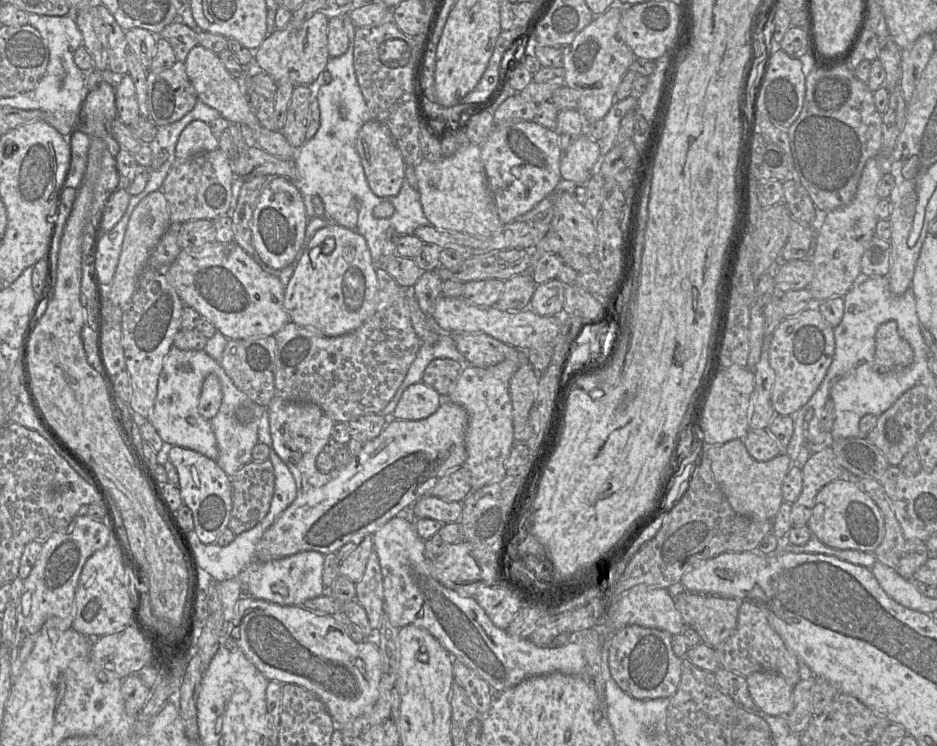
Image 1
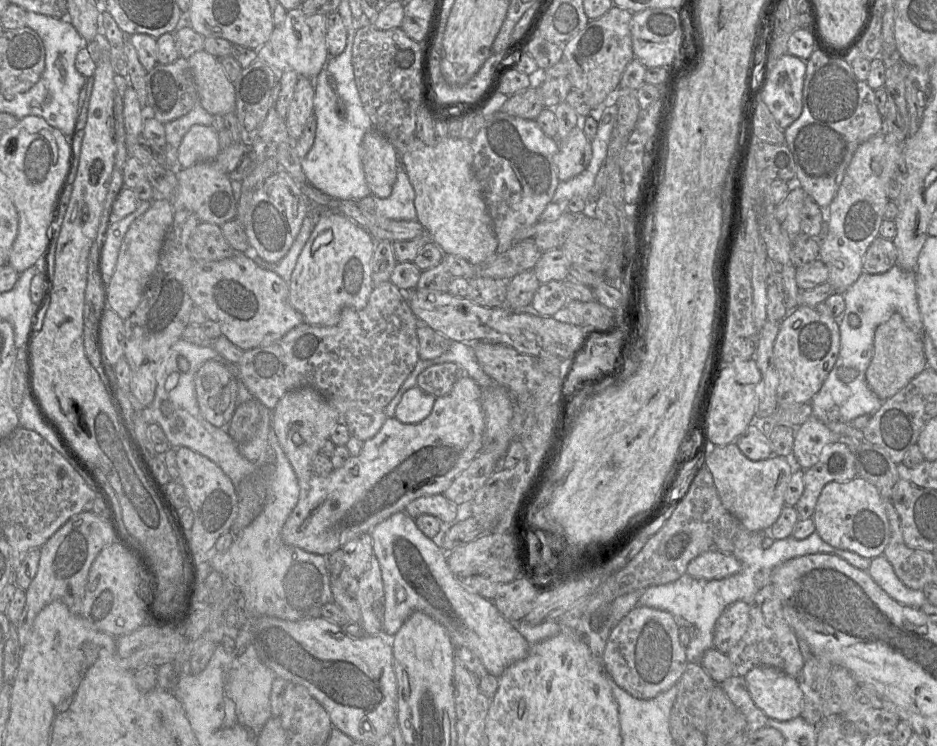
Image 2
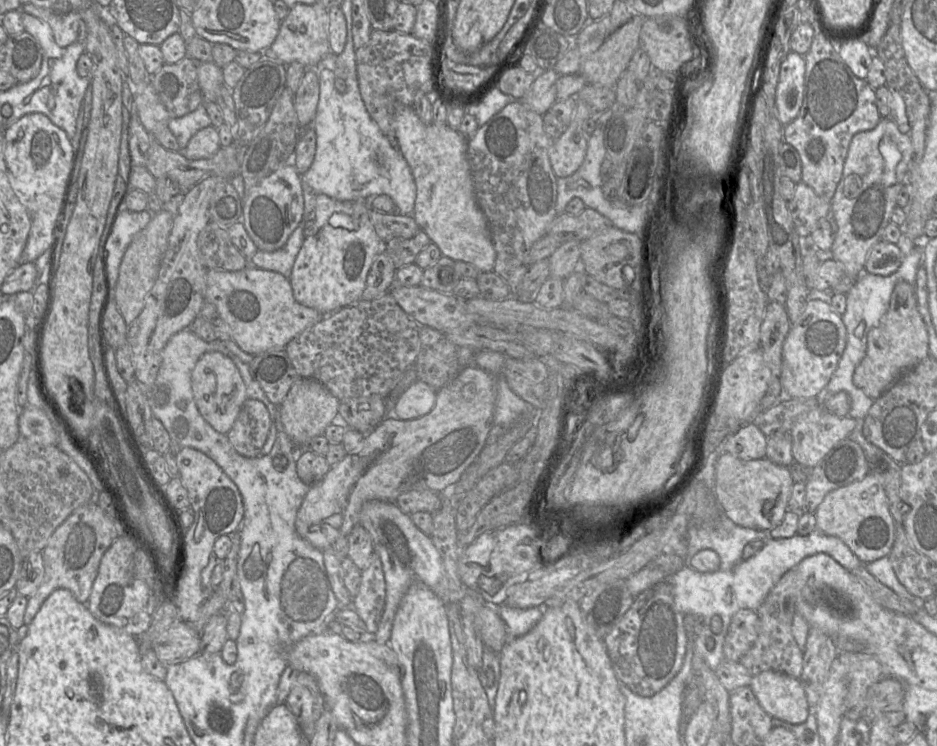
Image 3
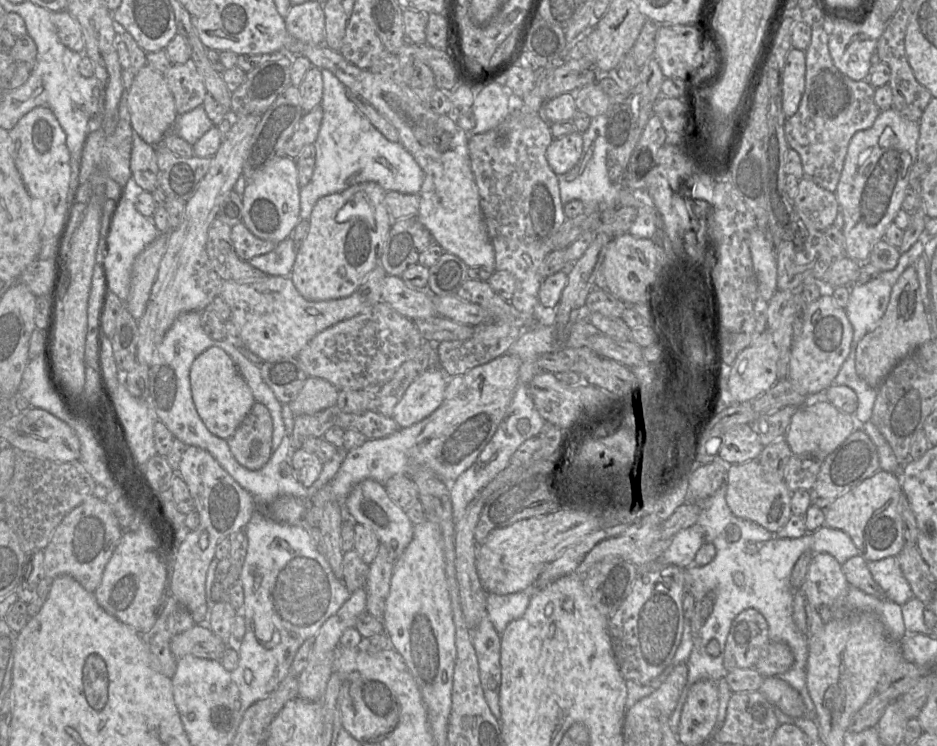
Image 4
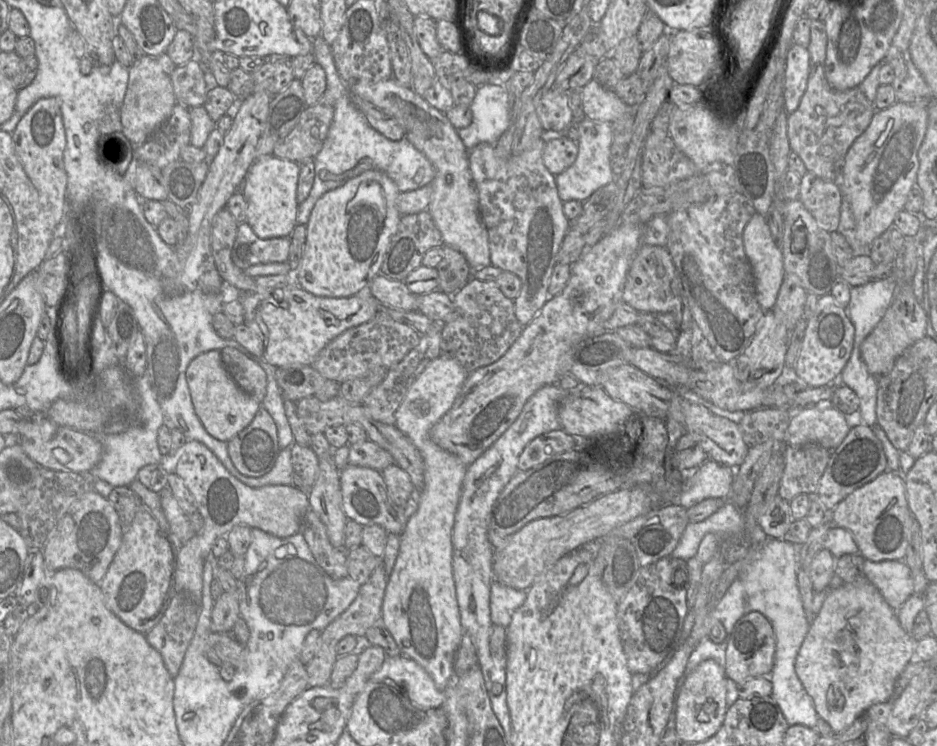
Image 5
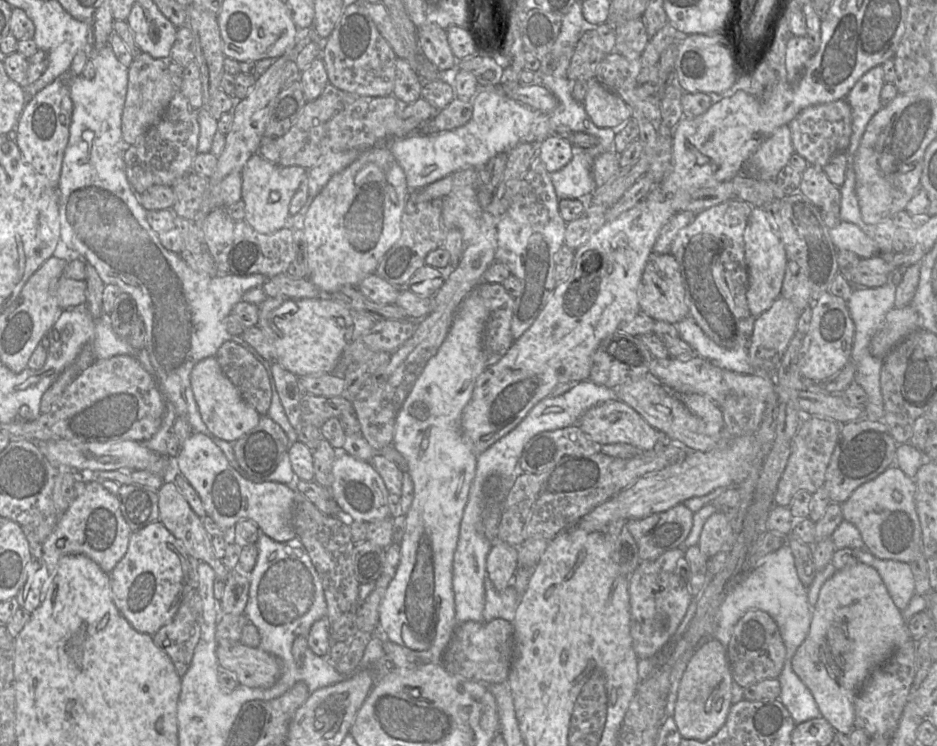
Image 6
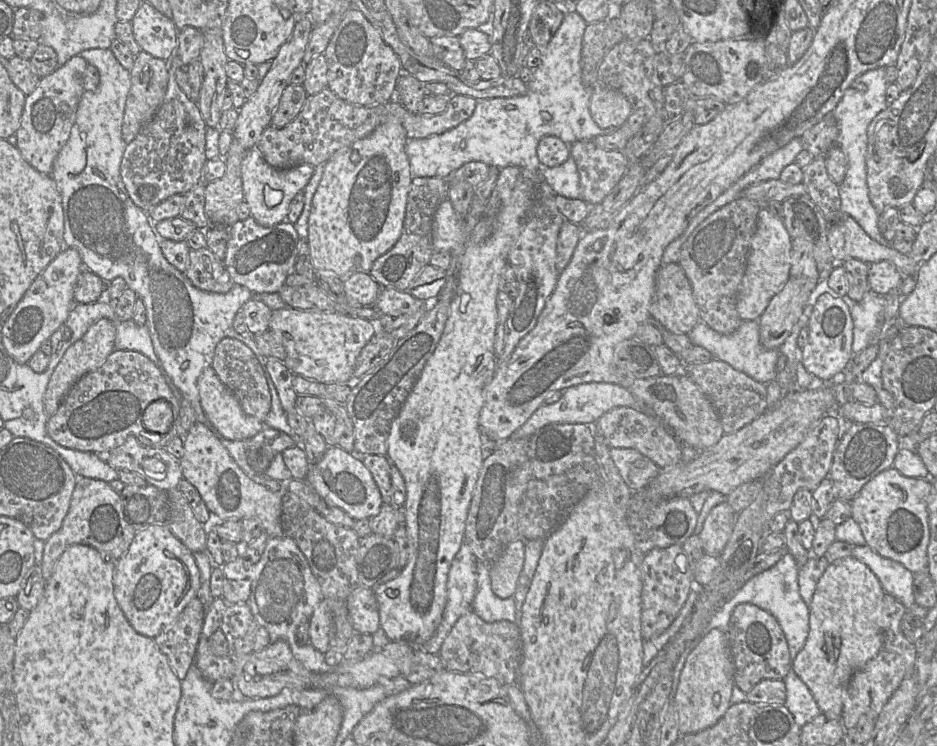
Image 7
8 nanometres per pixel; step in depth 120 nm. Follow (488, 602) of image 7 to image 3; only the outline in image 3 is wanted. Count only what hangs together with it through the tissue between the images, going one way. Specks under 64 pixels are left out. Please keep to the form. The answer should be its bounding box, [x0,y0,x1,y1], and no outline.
[495,603,542,638]

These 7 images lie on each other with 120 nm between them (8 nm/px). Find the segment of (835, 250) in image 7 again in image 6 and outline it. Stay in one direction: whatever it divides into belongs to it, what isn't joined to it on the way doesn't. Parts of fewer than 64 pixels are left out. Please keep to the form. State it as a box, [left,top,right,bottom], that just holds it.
[830,221,881,259]

